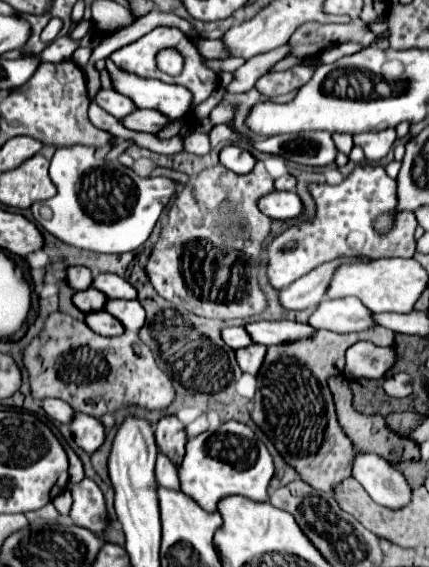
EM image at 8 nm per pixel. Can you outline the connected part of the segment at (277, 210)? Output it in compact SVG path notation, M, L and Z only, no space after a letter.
M272 191L258 201L262 213L270 215L272 219L298 219L304 213L304 203L296 193L290 191Z

